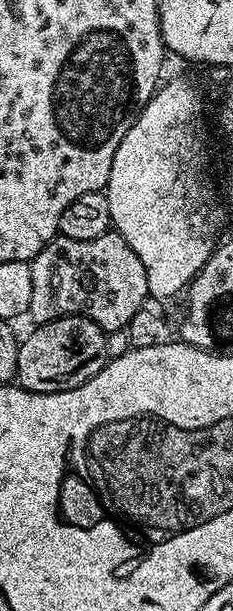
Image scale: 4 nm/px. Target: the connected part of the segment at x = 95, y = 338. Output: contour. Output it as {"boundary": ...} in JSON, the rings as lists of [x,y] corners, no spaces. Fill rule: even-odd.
{"boundary":[[[57,317],[54,321],[44,321],[33,326],[34,330],[21,338],[18,346],[17,384],[33,393],[59,393],[80,387],[88,379],[95,377],[107,363],[107,334],[87,317]]]}

